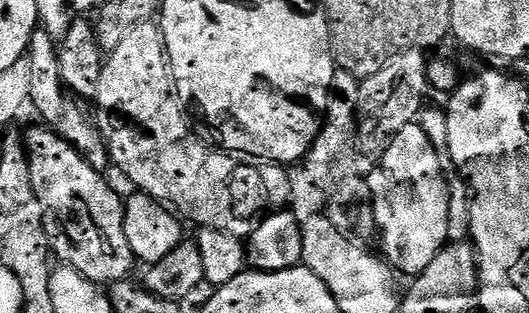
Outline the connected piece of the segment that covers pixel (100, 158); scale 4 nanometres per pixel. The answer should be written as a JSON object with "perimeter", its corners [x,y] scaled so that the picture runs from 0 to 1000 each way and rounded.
{"perimeter":[[[72,96],[60,112],[60,137],[53,144],[51,182],[57,198],[57,332],[78,371],[81,393],[98,419],[117,438],[125,454],[132,454],[136,470],[149,479],[155,505],[170,518],[178,543],[202,553],[208,537],[204,505],[204,470],[197,463],[197,435],[189,425],[183,387],[166,374],[166,358],[159,345],[149,345],[142,332],[146,323],[125,291],[113,233],[113,169],[108,131],[95,121],[79,96]]]}

